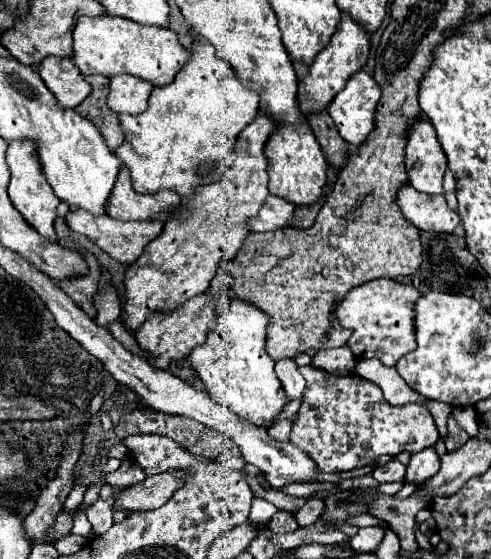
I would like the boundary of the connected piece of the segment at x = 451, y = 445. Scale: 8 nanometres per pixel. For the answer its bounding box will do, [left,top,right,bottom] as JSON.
[445,414,469,450]

